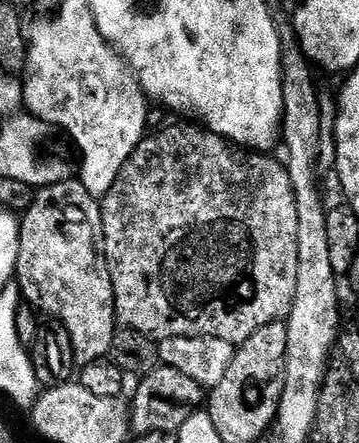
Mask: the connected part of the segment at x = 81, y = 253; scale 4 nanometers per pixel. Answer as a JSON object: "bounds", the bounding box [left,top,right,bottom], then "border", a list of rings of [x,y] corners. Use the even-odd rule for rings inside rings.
{"bounds":[17,179,116,363],"border":[[[77,179],[40,188],[33,199],[35,209],[22,214],[19,227],[17,284],[23,293],[35,297],[43,309],[55,311],[55,303],[65,303],[64,320],[71,329],[68,334],[74,334],[71,340],[74,356],[83,363],[103,361],[106,353],[112,352],[116,341],[115,292],[109,279],[107,261],[101,261],[107,259],[106,247],[95,245],[95,249],[101,247],[99,273],[93,263],[87,263],[93,261],[93,243],[97,243],[103,234],[100,230],[103,219],[83,215],[83,211],[99,210],[100,202],[91,197]],[[71,213],[75,213],[73,225],[67,223]]]}

